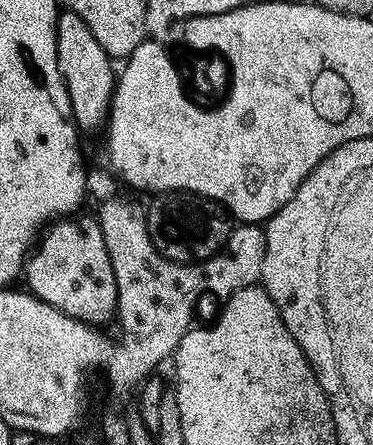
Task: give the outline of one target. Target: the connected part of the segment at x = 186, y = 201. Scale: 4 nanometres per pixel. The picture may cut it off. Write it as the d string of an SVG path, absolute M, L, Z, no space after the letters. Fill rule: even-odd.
M165 192L151 197L152 205L147 205L148 233L154 246L167 260L179 264L190 264L208 260L227 245L228 236L232 233L234 224L226 209L215 200L207 200L205 196L194 196L190 192Z

